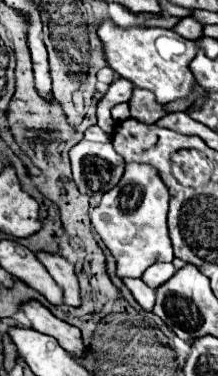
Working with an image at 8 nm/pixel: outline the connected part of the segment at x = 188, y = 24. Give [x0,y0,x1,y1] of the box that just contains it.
[174,16,202,38]

